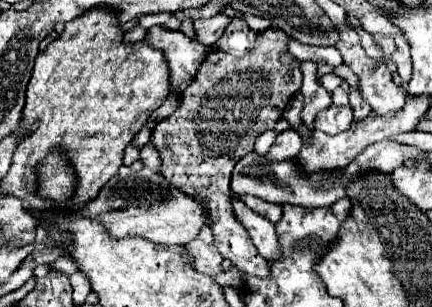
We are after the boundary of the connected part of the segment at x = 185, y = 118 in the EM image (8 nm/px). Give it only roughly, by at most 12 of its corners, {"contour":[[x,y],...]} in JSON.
{"contour":[[288,35],[212,51],[154,127],[160,173],[214,211],[224,259],[268,279],[234,165],[302,87]]}

